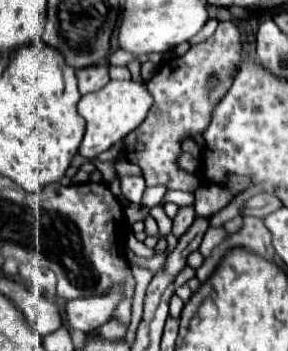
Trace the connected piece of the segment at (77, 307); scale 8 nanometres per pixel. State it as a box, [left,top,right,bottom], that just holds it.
[65,291,119,333]

